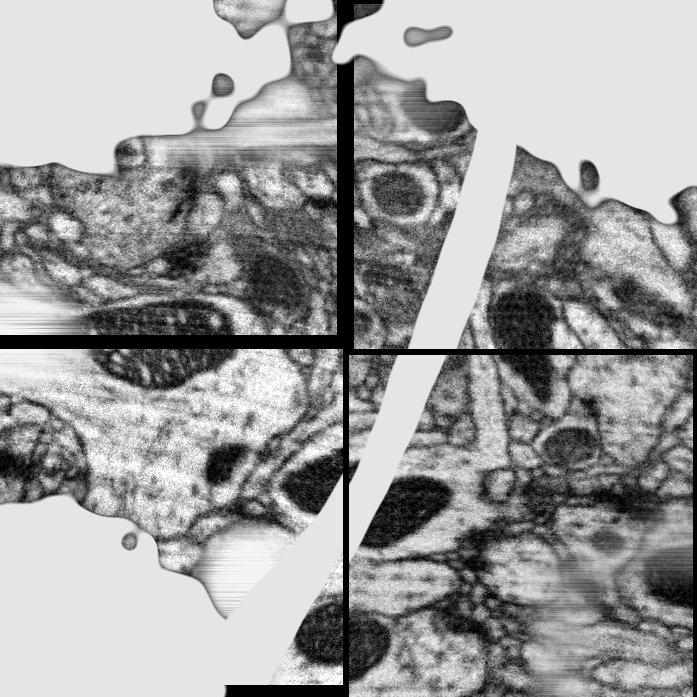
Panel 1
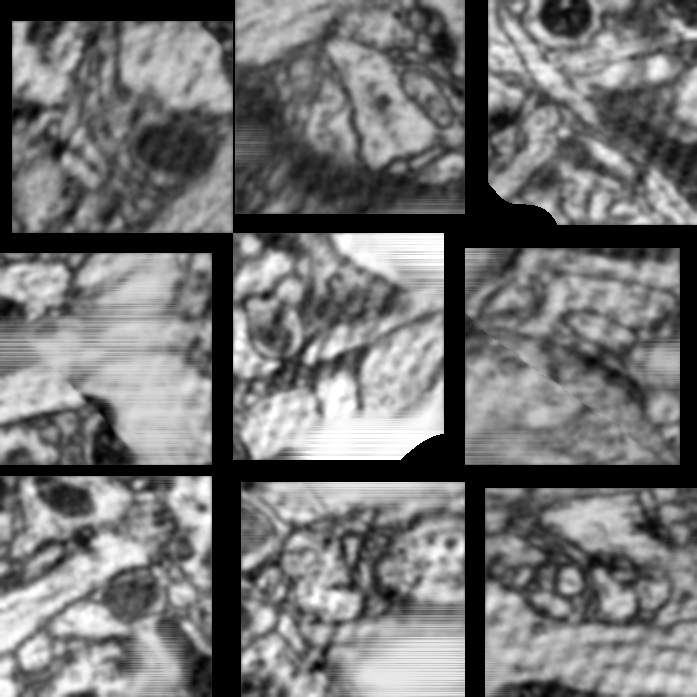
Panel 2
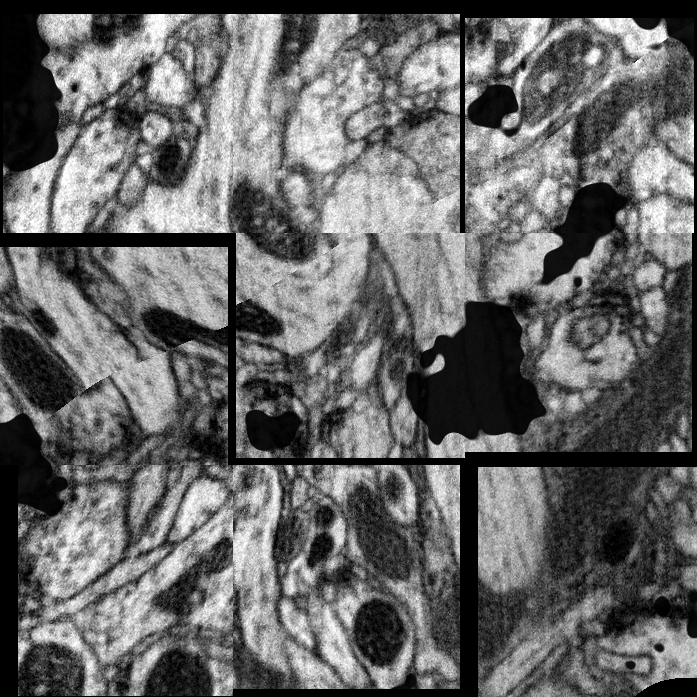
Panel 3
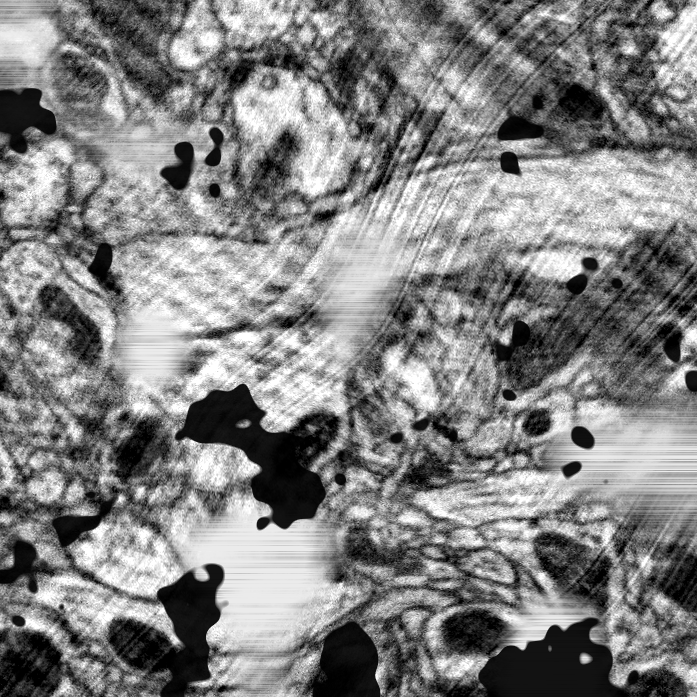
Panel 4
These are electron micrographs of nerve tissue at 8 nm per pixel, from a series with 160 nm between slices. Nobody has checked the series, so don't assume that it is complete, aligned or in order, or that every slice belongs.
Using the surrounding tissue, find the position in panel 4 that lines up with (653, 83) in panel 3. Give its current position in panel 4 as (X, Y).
(133, 29)

